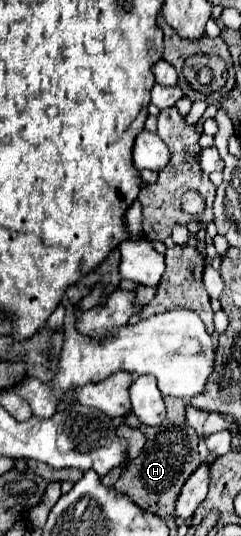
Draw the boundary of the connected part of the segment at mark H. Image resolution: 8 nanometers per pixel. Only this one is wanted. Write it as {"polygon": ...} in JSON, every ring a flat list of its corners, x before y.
{"polygon":[[166,396,164,400,168,408,164,422,154,428,142,426,142,430,148,436,146,446,138,458,126,464,114,488,126,494,130,500,134,500,140,508,156,510,158,514,168,518,174,514,174,504,182,492,184,482,200,466,200,454,198,454,198,434,194,432,194,428,190,428,190,424,186,424,184,400,174,396]]}

